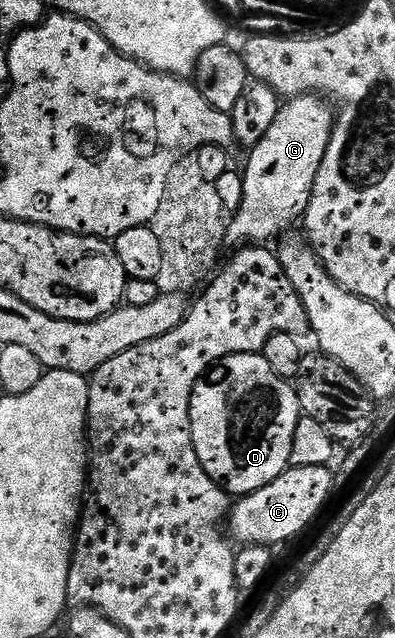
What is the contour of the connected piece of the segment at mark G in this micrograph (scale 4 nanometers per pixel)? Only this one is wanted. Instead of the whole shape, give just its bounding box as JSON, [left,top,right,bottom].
[224,95,336,249]

